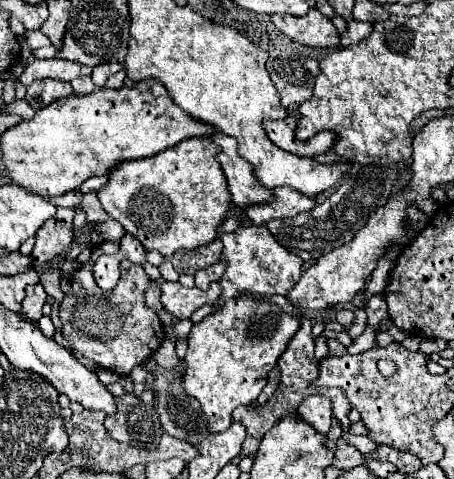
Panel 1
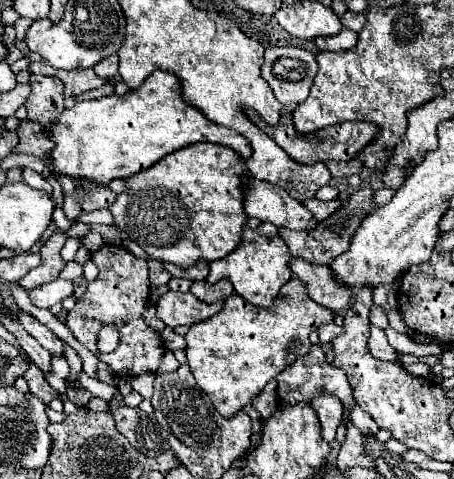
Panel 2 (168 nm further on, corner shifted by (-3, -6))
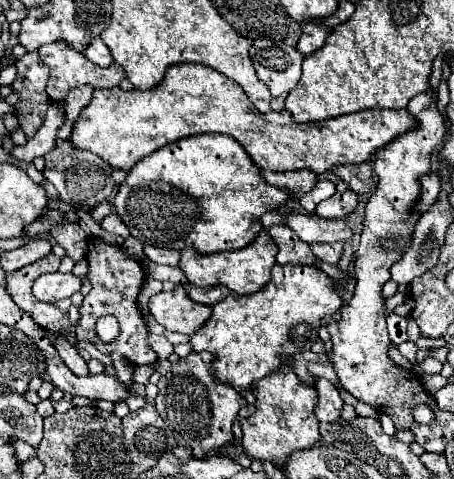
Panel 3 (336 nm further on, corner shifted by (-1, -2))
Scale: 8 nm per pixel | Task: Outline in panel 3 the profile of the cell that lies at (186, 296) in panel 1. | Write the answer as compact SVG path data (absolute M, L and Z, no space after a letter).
M182 286L170 292L160 292L150 300L150 312L166 330L194 334L212 314L212 308L190 300Z

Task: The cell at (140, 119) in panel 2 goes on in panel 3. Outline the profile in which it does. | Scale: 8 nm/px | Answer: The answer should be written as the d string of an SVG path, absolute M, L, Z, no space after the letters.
M176 64L170 66L162 82L150 90L128 90L124 92L122 88L110 88L110 90L94 90L92 100L88 106L82 108L78 120L72 126L72 136L70 144L72 148L78 150L90 150L96 156L102 156L112 168L120 170L130 170L136 162L140 162L144 156L156 152L158 148L194 136L194 134L206 134L206 132L216 132L216 134L228 134L240 146L248 152L252 162L258 168L270 168L276 172L284 170L314 170L318 174L324 174L336 164L360 164L366 162L378 148L394 140L396 136L404 134L414 126L414 118L410 116L408 110L362 110L356 114L344 114L336 118L328 118L322 122L314 124L294 124L290 120L288 110L280 112L268 112L261 114L249 100L242 88L226 78L224 74L206 68L202 64Z

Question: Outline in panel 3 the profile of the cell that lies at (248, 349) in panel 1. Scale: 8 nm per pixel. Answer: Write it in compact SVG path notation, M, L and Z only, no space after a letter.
M276 264L272 280L260 292L250 296L230 292L224 300L216 302L208 322L190 336L190 344L194 352L210 352L214 356L214 380L244 392L256 380L278 370L286 356L310 350L318 340L320 320L338 312L340 306L342 298L334 292L330 278L322 270Z

